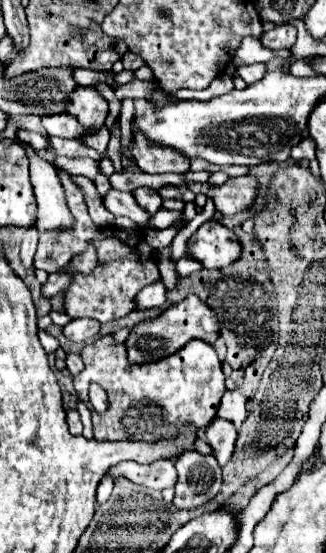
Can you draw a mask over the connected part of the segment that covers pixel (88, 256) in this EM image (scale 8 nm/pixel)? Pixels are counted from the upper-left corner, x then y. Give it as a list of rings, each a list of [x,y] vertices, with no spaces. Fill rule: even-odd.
[[[89,244],[89,248],[81,256],[77,256],[77,260],[73,260],[73,264],[69,264],[69,268],[85,272],[85,274],[89,274],[95,266],[97,266],[97,254],[95,254],[93,244]]]

